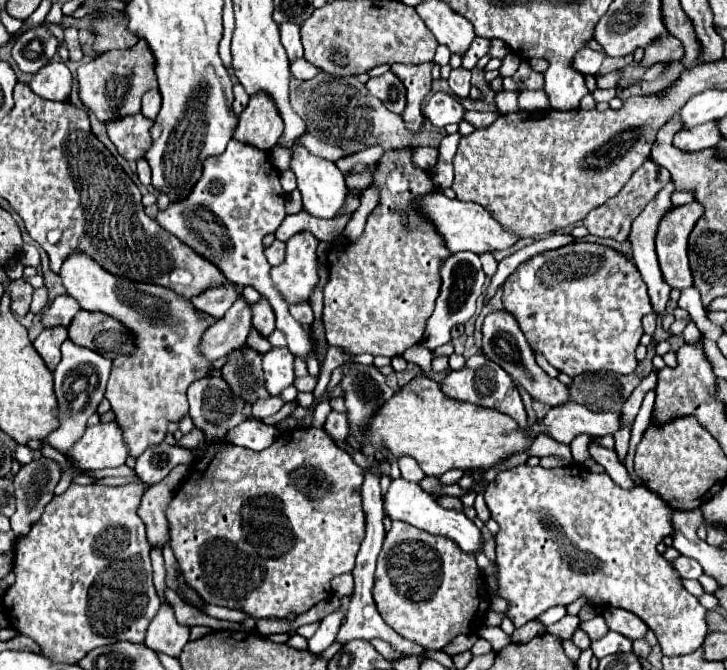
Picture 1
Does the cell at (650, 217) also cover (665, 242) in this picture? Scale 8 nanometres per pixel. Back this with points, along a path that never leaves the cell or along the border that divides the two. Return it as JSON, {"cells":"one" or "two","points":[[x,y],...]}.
{"cells":"two","points":[[673,207],[671,211],[665,214],[665,217],[662,217],[655,238],[659,268],[662,270],[664,281],[673,288]]}

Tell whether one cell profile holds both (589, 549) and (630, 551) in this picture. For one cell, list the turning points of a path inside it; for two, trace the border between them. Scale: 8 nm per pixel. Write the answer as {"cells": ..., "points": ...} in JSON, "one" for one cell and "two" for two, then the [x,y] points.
{"cells":"one","points":[[632,553]]}

